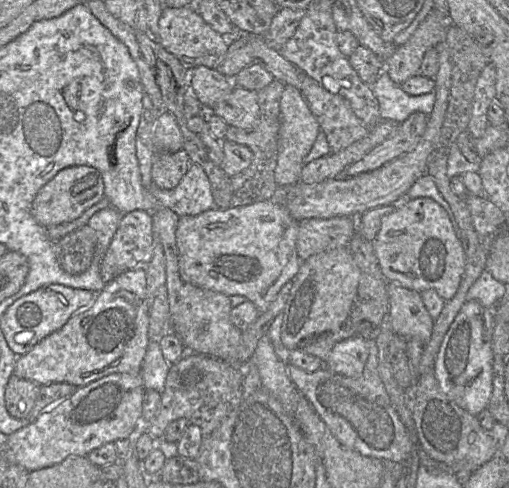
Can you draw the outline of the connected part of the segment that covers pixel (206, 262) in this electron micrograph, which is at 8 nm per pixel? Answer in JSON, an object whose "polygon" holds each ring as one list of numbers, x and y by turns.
{"polygon":[[264,200,244,206,215,208,196,216,179,217,176,242,180,274,186,282,229,297,241,295,252,302,259,313,265,312,281,288,296,276,301,259,296,249,299,221,281,205]]}

